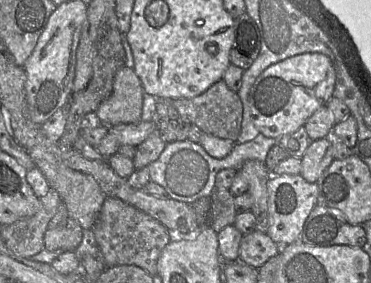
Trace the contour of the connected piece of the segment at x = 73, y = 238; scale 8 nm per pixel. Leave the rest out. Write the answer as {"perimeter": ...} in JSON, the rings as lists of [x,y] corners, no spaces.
{"perimeter":[[[61,202],[45,231],[44,248],[54,252],[75,251],[82,240],[83,231]]]}

